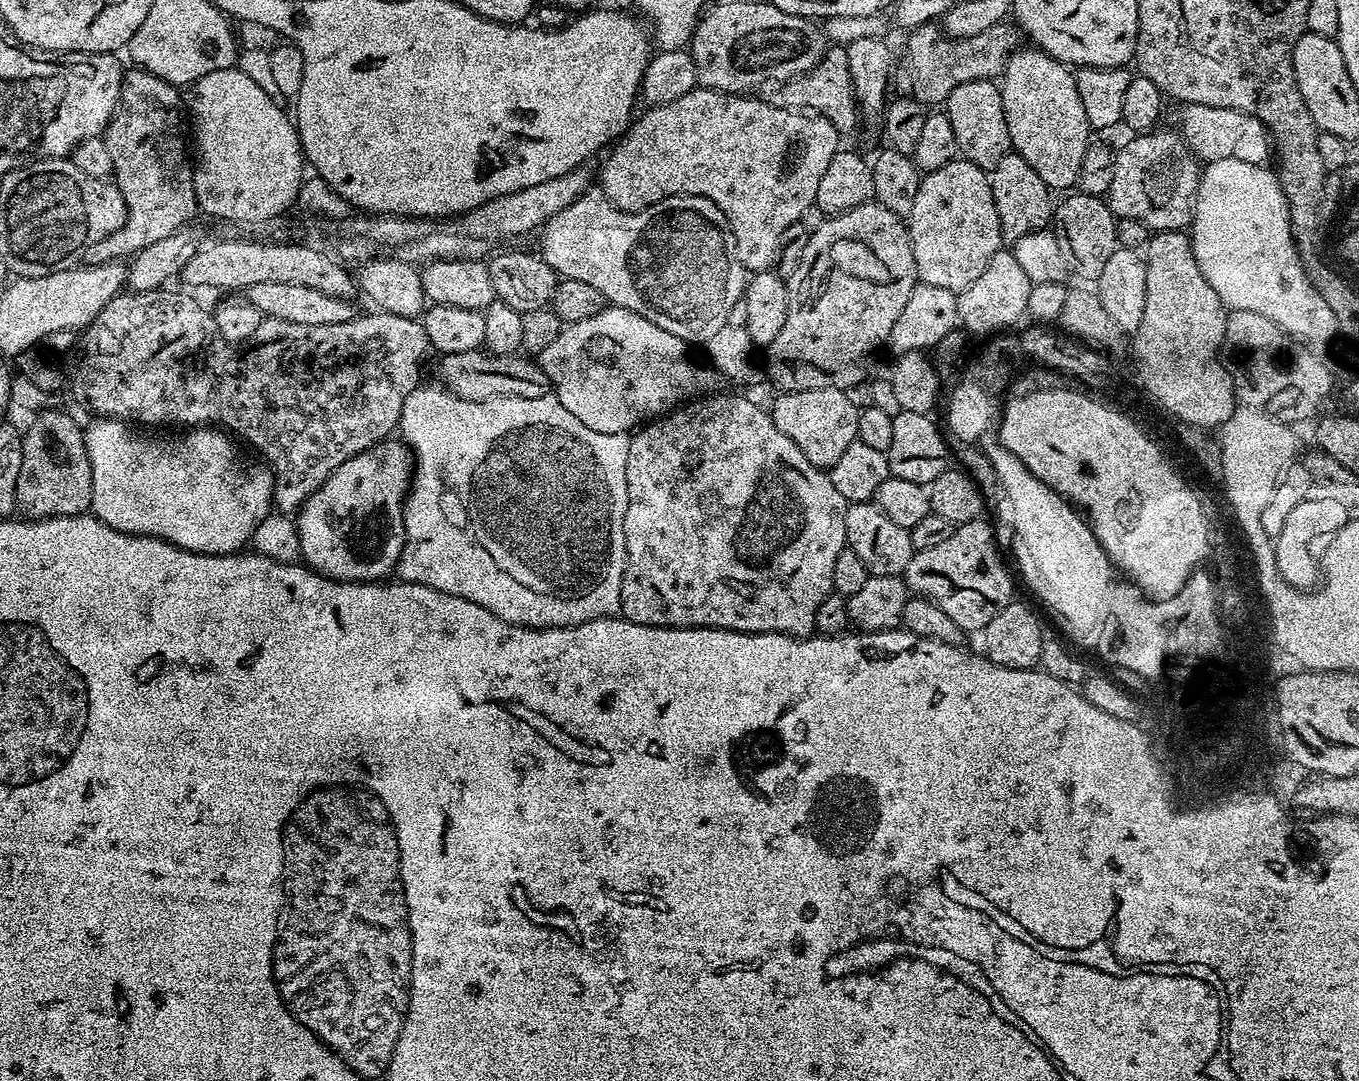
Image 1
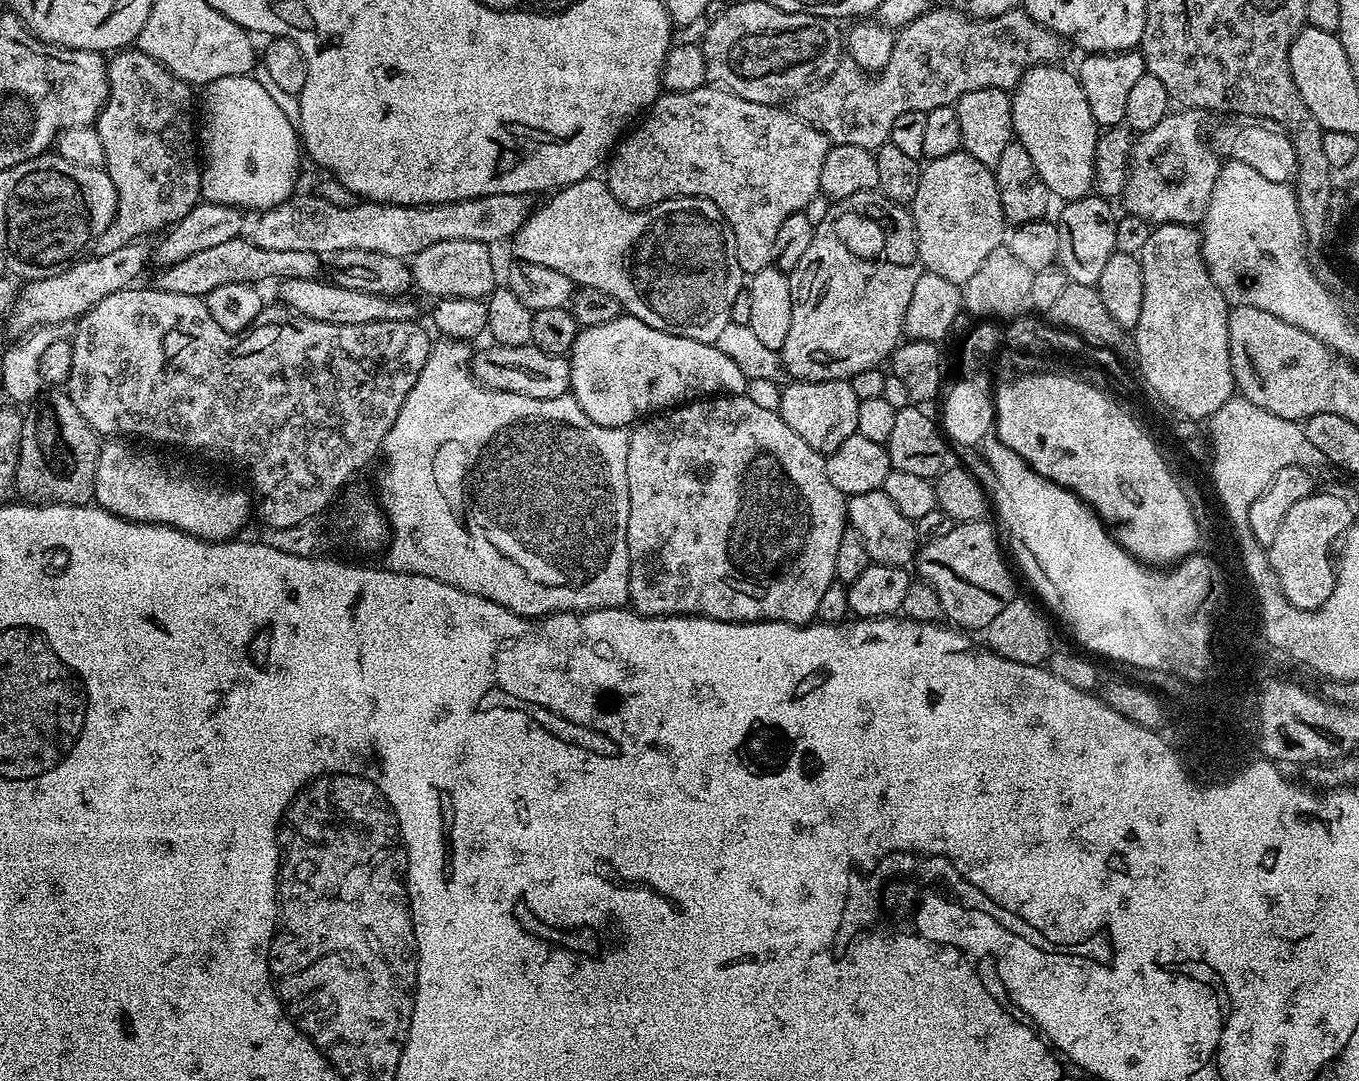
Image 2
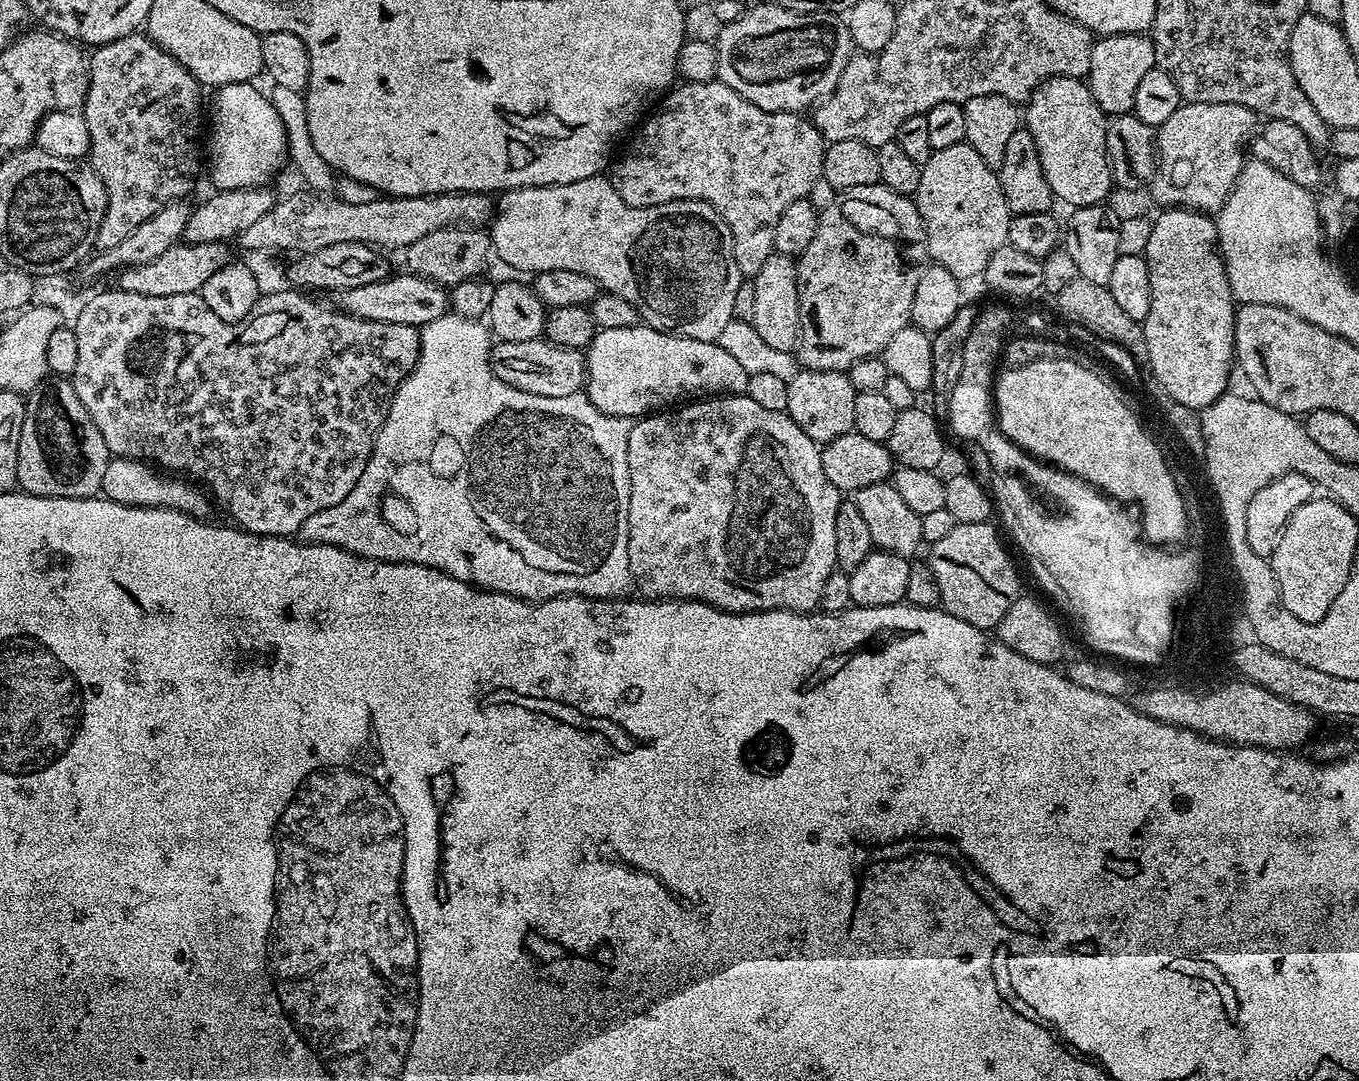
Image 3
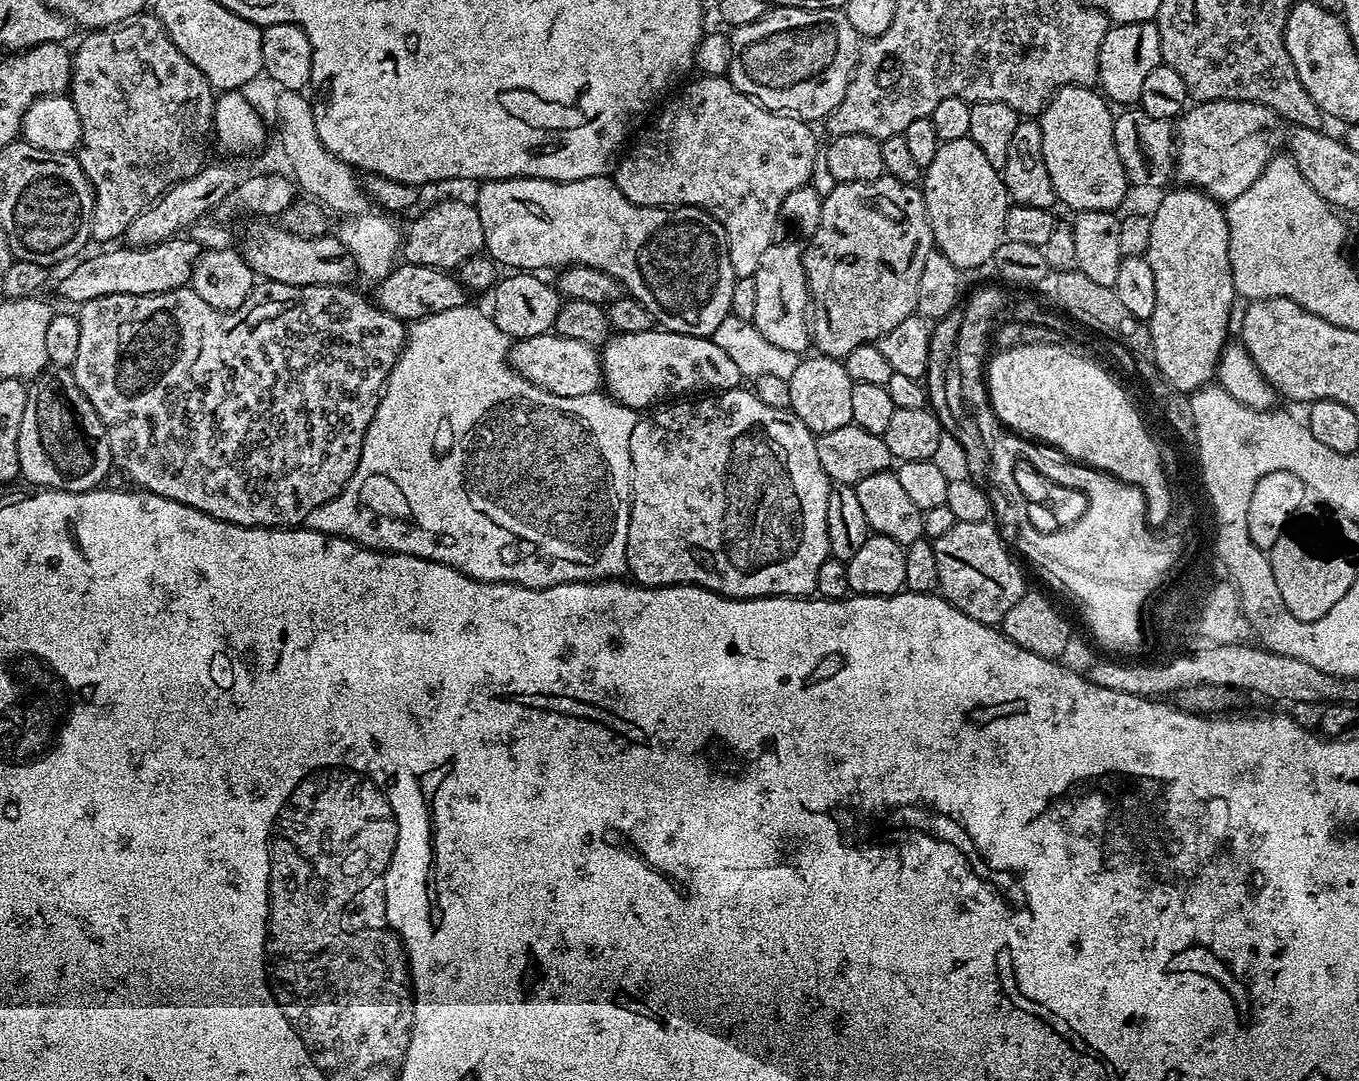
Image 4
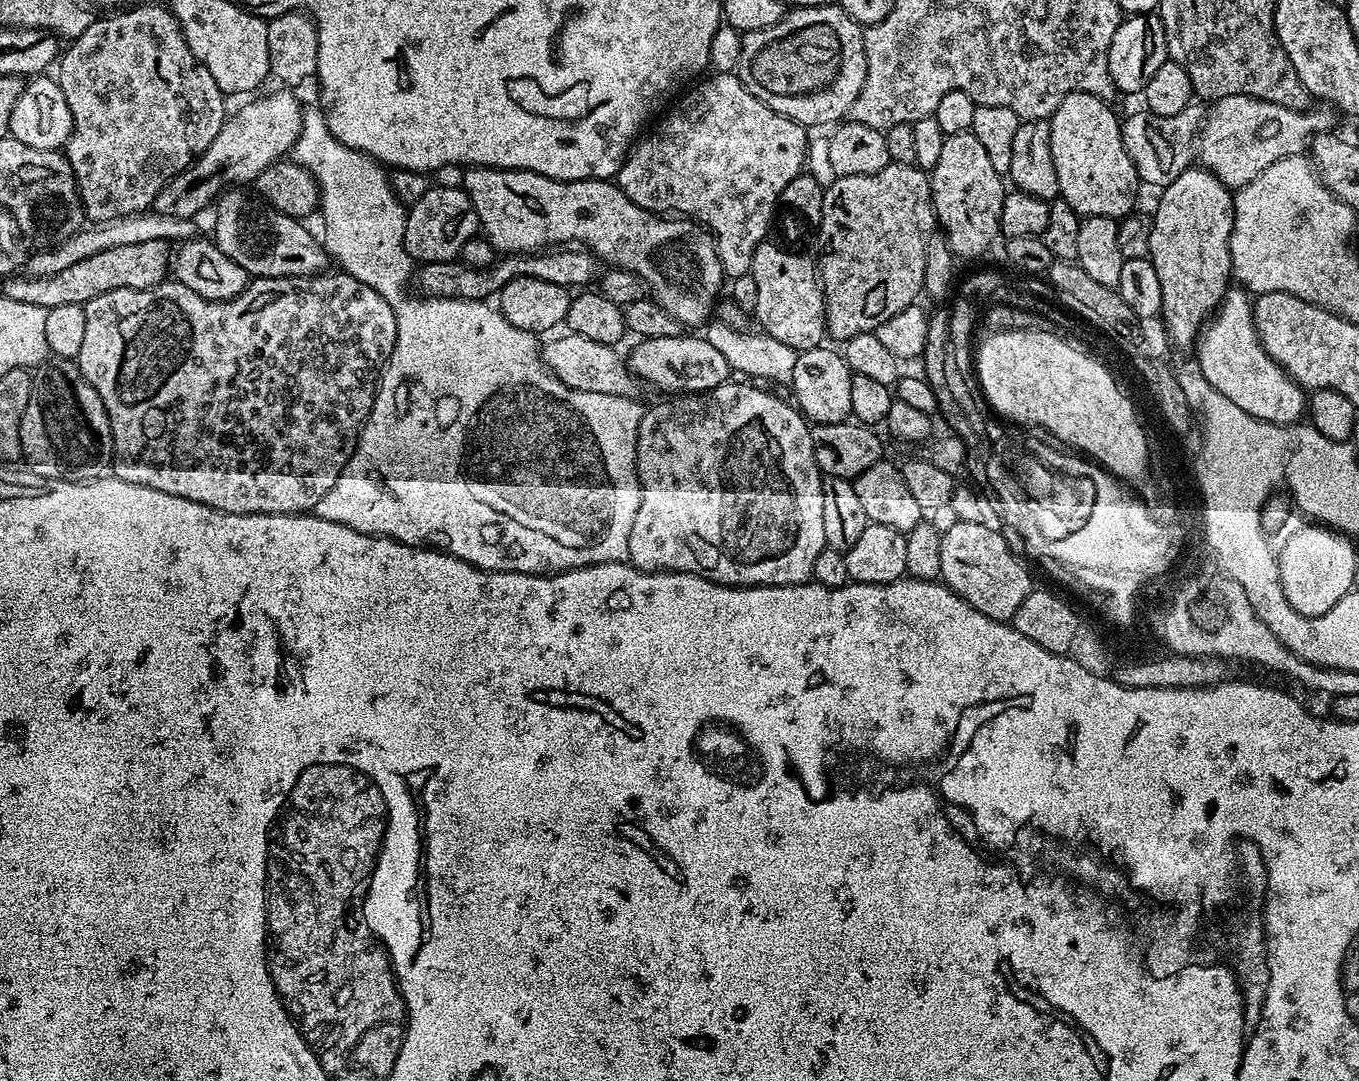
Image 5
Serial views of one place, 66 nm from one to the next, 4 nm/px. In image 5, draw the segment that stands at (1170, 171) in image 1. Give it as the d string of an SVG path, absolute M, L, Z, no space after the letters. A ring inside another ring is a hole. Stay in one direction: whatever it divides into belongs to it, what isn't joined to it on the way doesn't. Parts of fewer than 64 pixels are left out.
M1256 97L1222 98L1207 109L1204 127L1198 137L1198 160L1225 186L1239 190L1247 184L1255 184L1258 174L1274 166L1274 162L1291 156L1304 156L1315 136L1332 132L1336 119L1337 113L1328 106L1298 111Z

